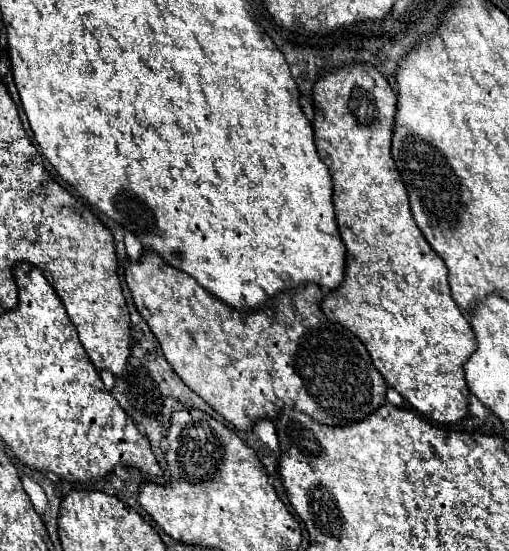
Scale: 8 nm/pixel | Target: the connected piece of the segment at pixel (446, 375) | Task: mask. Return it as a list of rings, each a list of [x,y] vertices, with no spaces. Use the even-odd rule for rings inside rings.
[[[349,64],[319,76],[313,86],[313,104],[315,144],[333,176],[335,216],[347,246],[345,282],[321,302],[321,310],[329,320],[339,322],[365,344],[375,368],[409,406],[439,424],[461,422],[469,414],[469,388],[463,364],[477,350],[477,340],[469,320],[451,298],[445,262],[429,246],[411,216],[407,190],[391,156],[397,96],[377,68]],[[349,230],[355,236],[353,242],[349,242]]]

